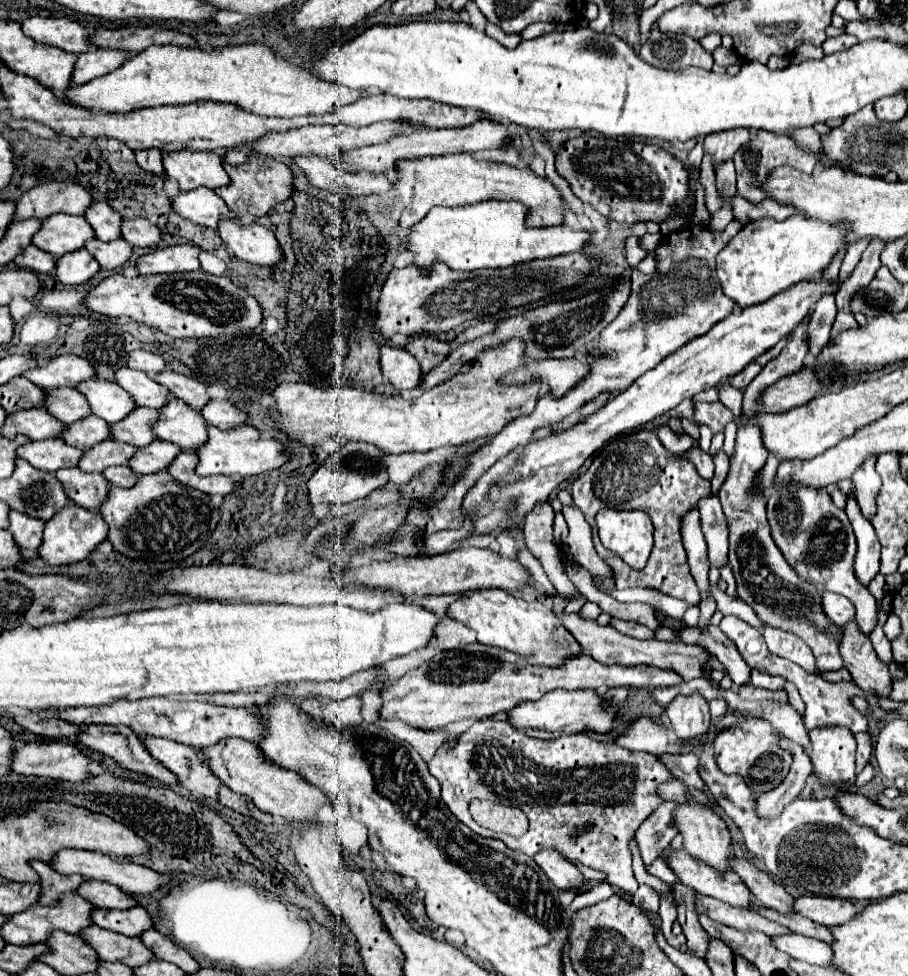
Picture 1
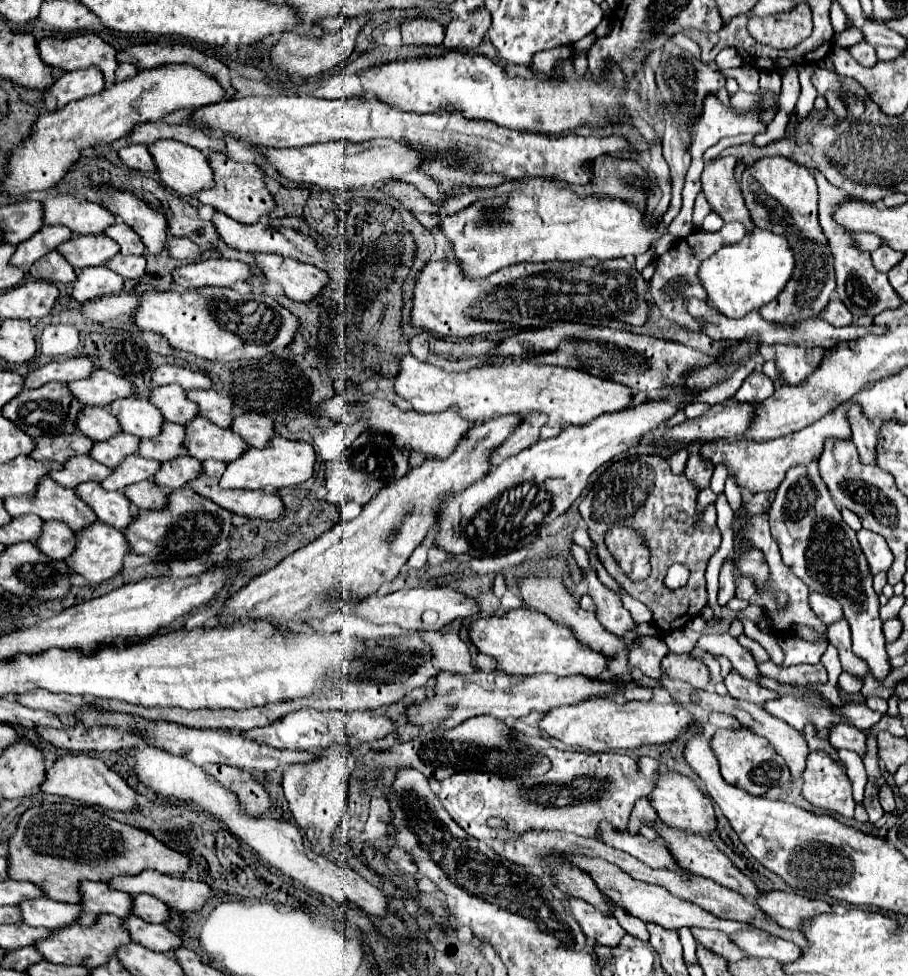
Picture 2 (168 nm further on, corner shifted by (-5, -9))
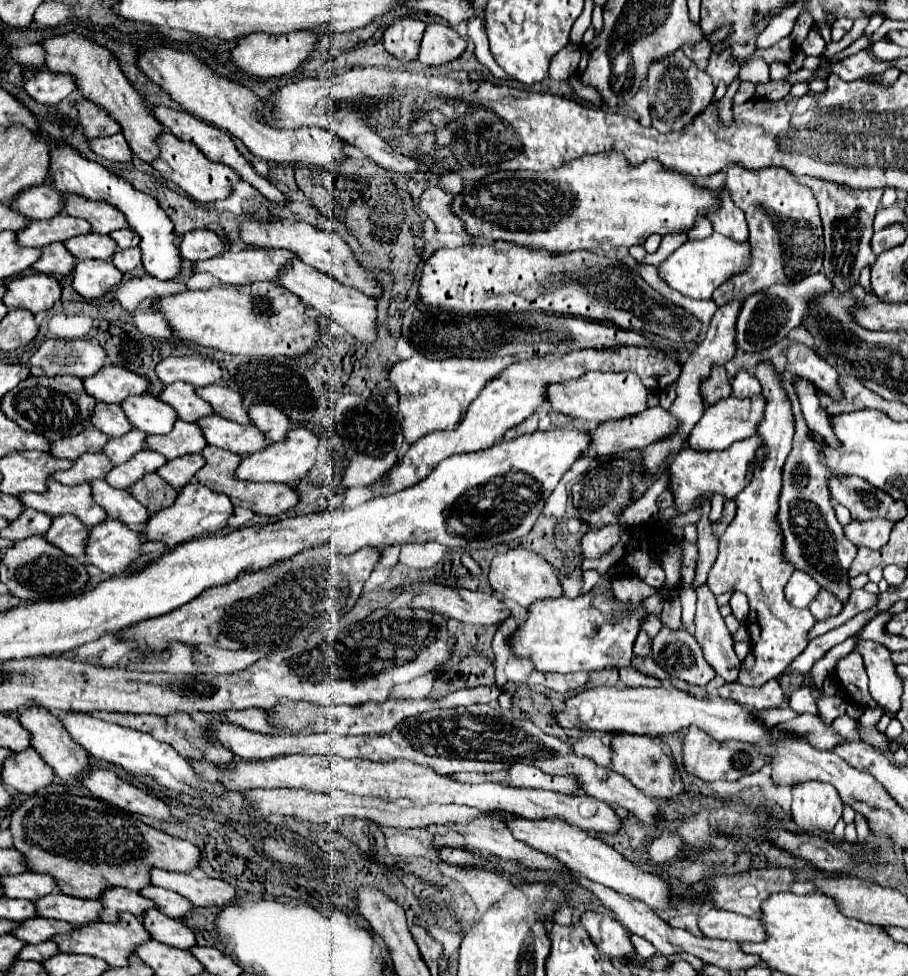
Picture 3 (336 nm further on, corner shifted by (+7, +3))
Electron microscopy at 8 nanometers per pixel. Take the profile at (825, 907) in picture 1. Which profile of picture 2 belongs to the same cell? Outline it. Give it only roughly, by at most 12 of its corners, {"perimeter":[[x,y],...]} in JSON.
{"perimeter":[[767,890],[757,908],[781,928],[831,912],[823,900]]}

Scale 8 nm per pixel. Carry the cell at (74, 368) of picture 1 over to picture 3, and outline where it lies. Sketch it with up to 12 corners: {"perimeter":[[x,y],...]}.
{"perimeter":[[113,364],[83,380],[107,404],[143,394],[145,378]]}

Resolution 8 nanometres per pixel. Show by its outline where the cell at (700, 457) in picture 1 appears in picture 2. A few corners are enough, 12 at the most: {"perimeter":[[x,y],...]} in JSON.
{"perimeter":[[711,488],[697,496],[697,514],[717,500]]}

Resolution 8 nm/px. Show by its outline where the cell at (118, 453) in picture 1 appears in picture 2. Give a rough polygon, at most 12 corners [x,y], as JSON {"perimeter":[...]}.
{"perimeter":[[127,456],[101,482],[105,490],[125,490],[151,480],[161,462]]}

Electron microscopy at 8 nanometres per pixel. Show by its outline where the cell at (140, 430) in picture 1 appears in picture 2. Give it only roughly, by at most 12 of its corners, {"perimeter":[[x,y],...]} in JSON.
{"perimeter":[[165,422],[139,456],[169,462],[185,454],[185,426]]}

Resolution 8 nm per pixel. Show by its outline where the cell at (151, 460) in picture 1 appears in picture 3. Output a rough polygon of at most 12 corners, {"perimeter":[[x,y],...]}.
{"perimeter":[[201,454],[167,460],[157,474],[173,488],[185,486],[205,464]]}

